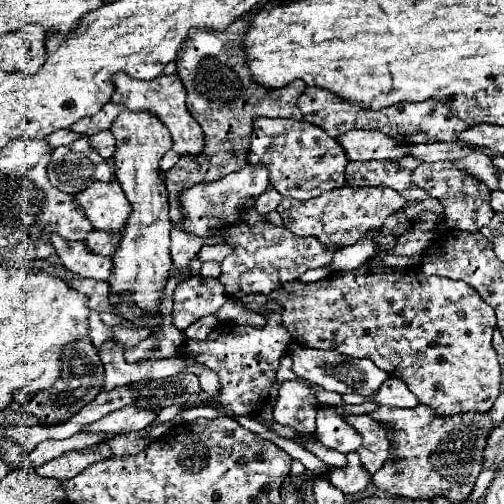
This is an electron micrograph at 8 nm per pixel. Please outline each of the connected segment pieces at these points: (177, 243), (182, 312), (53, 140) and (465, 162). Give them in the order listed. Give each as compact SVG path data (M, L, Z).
M174 227L172 231L172 261L176 269L186 269L188 263L196 257L196 253L202 247L200 237L192 237L190 233L184 233L184 229Z
M202 275L190 277L174 291L174 325L184 331L204 315L214 315L226 303L224 285Z
M66 129L66 131L60 131L60 133L52 133L52 137L48 137L46 141L52 145L52 149L56 149L58 145L70 145L76 139L80 139L80 133Z
M474 149L468 157L462 157L462 159L456 159L454 161L458 167L464 167L468 169L474 177L480 177L490 189L494 189L498 185L498 179L496 179L496 171L494 171L494 165L490 161L490 157L486 157L482 151Z

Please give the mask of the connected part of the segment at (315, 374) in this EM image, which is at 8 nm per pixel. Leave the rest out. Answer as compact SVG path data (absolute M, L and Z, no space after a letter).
M292 343L290 357L294 361L292 369L296 375L324 387L326 391L334 393L358 393L364 397L372 397L378 393L380 385L390 377L386 371L378 369L372 361L368 359L354 359L354 357L344 357L336 351L324 351L324 349L304 349L302 345Z

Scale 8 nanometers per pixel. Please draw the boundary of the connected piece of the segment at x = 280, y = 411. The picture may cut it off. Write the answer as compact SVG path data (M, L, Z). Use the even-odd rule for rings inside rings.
M284 381L272 417L301 435L311 435L316 429L316 407L312 407L312 401L316 397L310 387L298 381Z

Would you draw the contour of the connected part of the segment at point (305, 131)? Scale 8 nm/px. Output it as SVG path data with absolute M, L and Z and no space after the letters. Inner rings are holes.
M256 117L254 131L250 139L250 151L248 151L248 163L250 165L264 165L268 169L270 187L276 189L280 195L294 197L294 199L312 199L324 191L332 191L346 185L344 169L348 163L348 157L344 157L344 149L340 149L340 143L324 133L324 129L318 129L316 125L308 121L296 121L296 119L268 119L268 117Z

